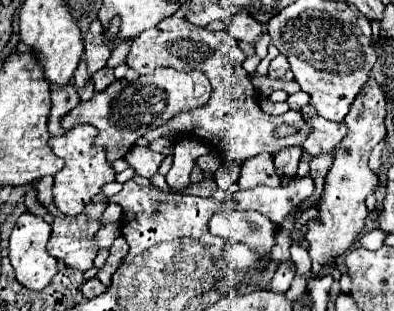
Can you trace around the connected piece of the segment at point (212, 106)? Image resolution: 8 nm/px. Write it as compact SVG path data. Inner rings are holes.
M169 16L163 22L159 22L155 28L139 34L131 42L129 54L125 58L129 68L137 70L139 74L143 74L143 72L147 74L149 66L177 66L179 70L199 68L207 74L209 80L213 80L213 92L205 106L199 106L199 108L187 110L187 112L179 112L163 126L149 130L145 134L145 138L151 142L155 138L161 138L165 132L177 130L177 132L189 134L193 138L201 138L207 144L211 142L215 148L219 148L227 156L231 156L237 164L243 164L247 158L261 154L261 152L275 154L281 148L303 144L307 138L307 124L303 122L301 112L289 110L280 116L269 116L259 108L249 74L241 66L245 58L247 58L245 52L239 48L237 40L231 38L231 34L227 30L211 32L211 30L195 26L195 24L187 22L185 18L177 18L177 16ZM281 124L295 126L297 132L281 138L281 136L277 136L277 128Z

